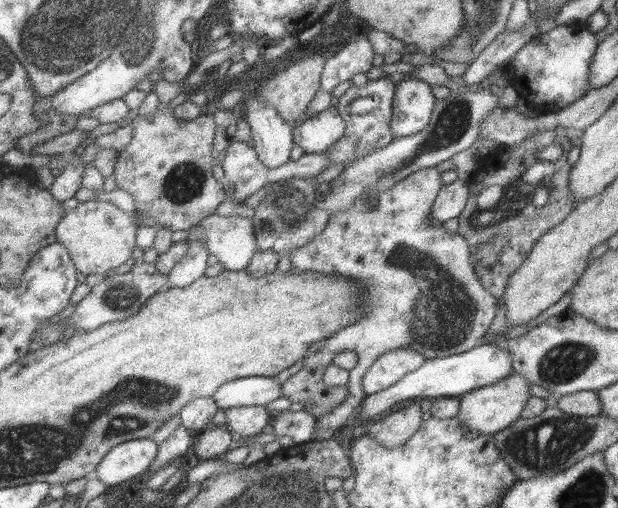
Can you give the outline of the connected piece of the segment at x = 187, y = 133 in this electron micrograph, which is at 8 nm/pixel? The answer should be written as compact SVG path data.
M162 80L153 86L153 90L160 96L161 106L155 112L139 115L132 120L134 137L131 144L119 154L114 172L115 181L119 188L124 188L134 196L137 210L151 216L157 222L157 227L162 226L173 232L188 231L206 216L215 213L217 206L231 195L229 184L225 180L219 183L213 176L217 123L213 114L203 114L199 118L185 122L174 115L175 107L172 110L167 107L180 91L189 90L183 83Z

